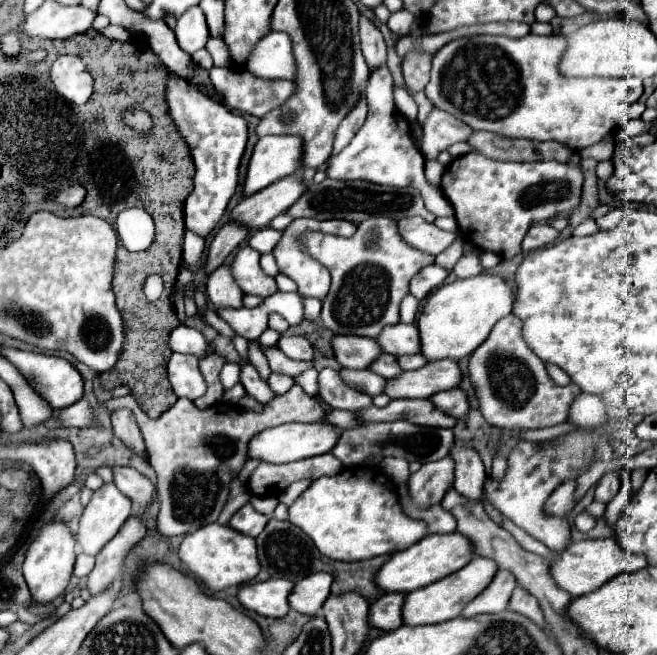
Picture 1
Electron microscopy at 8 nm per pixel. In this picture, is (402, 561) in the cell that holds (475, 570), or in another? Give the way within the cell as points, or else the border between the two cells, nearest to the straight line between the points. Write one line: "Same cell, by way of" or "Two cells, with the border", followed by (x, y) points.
Two cells, with the border (407, 593), (433, 584), (437, 580), (446, 578), (449, 574), (458, 572), (474, 558), (474, 555)

